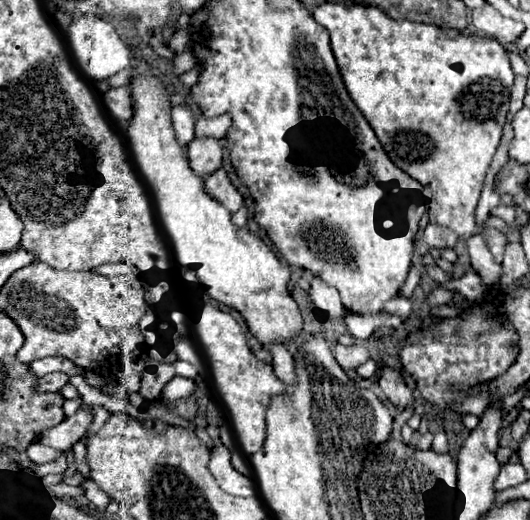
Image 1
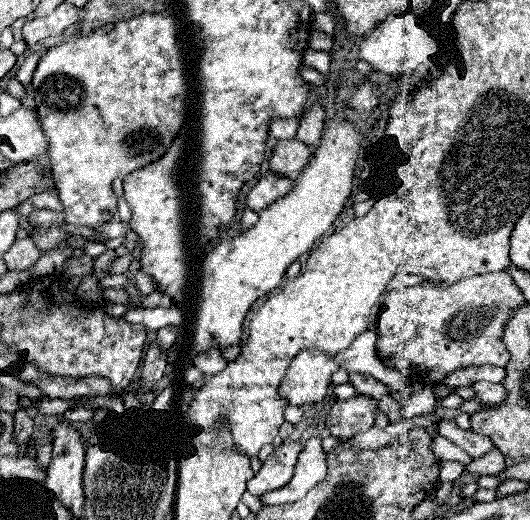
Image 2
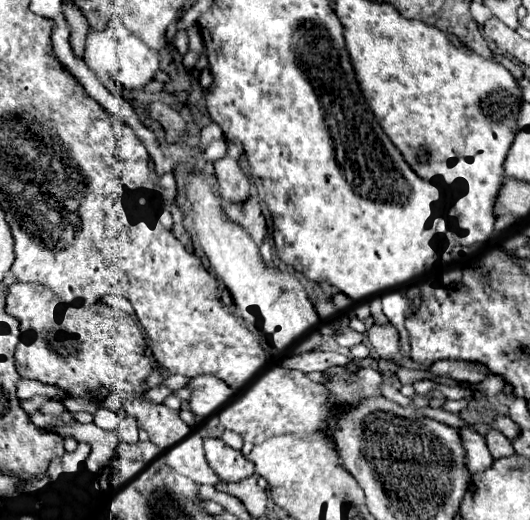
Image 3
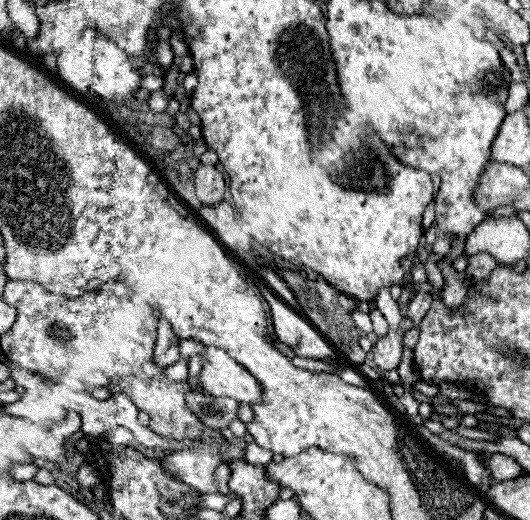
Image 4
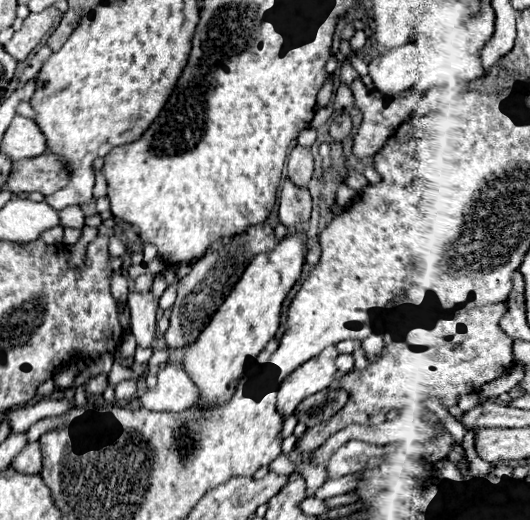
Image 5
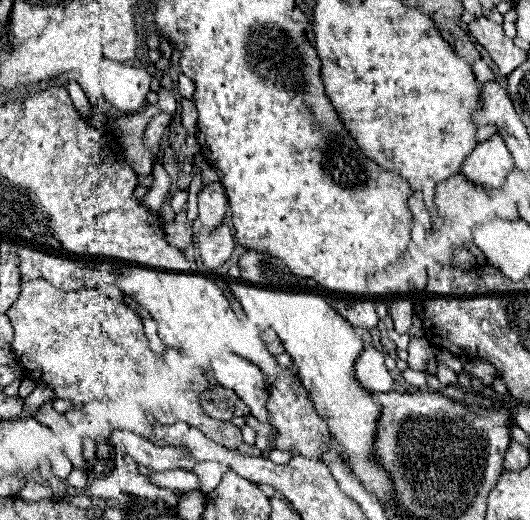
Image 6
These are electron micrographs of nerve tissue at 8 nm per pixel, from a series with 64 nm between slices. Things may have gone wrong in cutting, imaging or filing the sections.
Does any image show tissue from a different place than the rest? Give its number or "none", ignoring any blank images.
none

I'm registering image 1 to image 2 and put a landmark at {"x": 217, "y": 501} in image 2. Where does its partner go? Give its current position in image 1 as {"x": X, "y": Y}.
{"x": 286, "y": 508}

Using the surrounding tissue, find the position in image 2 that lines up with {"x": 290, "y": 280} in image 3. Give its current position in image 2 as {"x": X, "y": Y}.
{"x": 221, "y": 254}

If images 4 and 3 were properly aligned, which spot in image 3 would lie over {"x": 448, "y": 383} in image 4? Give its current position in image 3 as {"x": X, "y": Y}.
{"x": 444, "y": 360}

